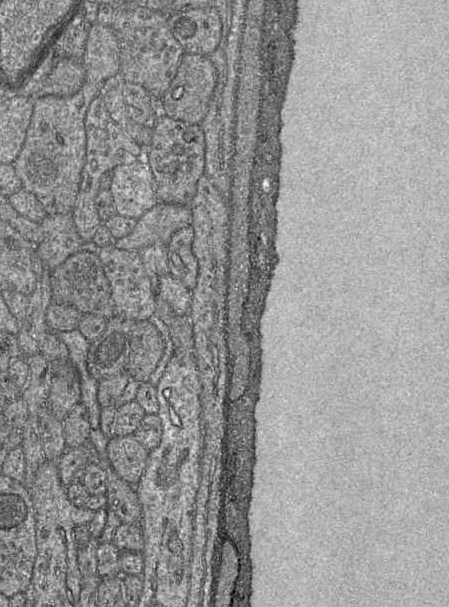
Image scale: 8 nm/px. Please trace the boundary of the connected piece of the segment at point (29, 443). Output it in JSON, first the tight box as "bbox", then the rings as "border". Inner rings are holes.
{"bbox":[20,416,46,489],"border":[[[28,416],[23,427],[23,440],[20,446],[23,447],[26,464],[23,484],[29,489],[35,480],[38,468],[46,460],[37,416]]]}

